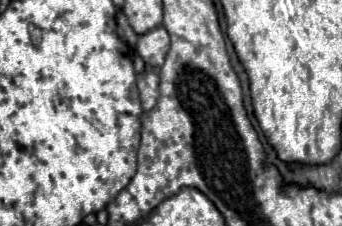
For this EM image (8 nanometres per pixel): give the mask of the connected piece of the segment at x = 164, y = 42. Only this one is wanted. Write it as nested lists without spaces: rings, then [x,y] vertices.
[[[162,26],[156,28],[156,30],[150,30],[146,34],[140,34],[138,42],[134,46],[136,54],[148,66],[154,66],[154,68],[160,68],[164,64],[168,48],[170,48],[170,36],[168,36],[168,32]]]

